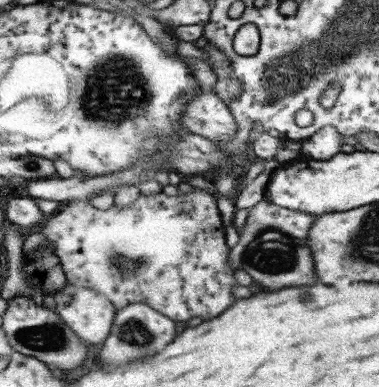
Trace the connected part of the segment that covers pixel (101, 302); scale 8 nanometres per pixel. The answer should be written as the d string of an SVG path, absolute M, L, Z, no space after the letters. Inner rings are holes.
M68 284L66 288L54 293L53 296L56 302L56 311L64 322L72 327L72 330L75 330L80 339L84 339L89 345L98 348L101 345L100 342L107 341L112 327L115 326L116 314L119 312L115 303L107 295L92 288Z

